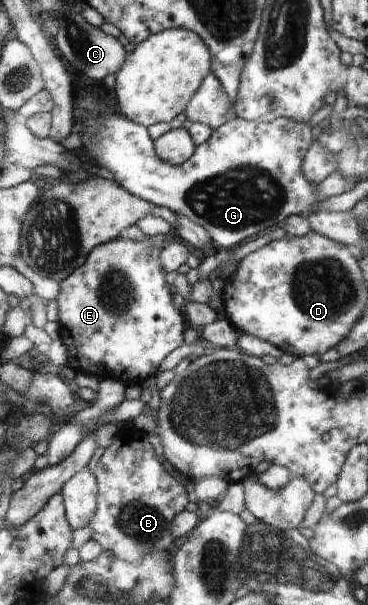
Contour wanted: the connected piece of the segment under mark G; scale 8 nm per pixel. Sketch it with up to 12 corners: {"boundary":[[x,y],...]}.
{"boundary":[[73,88],[83,149],[129,193],[237,245],[325,199],[312,126],[232,113],[185,163]]}

